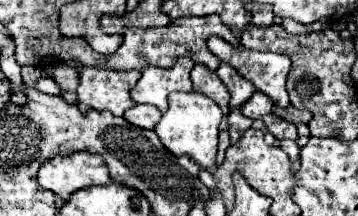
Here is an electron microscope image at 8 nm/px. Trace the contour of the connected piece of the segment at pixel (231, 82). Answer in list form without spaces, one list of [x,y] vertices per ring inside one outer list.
[[[222,63],[216,71],[216,75],[220,77],[220,81],[228,87],[230,93],[230,107],[240,109],[256,91],[256,87],[252,83],[248,83],[248,79],[240,77],[238,71],[232,71],[232,67],[228,67],[226,63]]]

